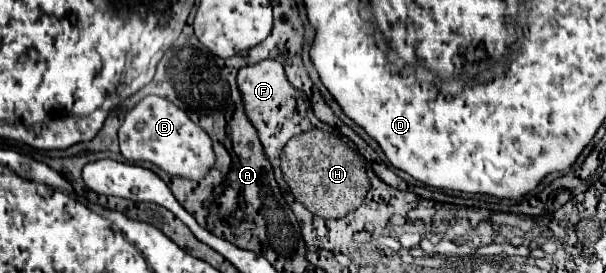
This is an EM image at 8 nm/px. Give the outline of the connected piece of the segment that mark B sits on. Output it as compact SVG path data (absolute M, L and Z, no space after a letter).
M145 96L127 112L123 126L119 128L119 146L125 160L151 162L167 174L187 180L203 180L215 164L215 152L209 134L189 120L185 110L159 96Z

